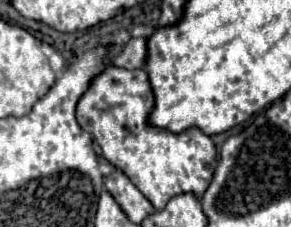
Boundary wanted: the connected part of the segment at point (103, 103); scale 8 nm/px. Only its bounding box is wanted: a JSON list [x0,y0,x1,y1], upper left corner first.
[75,65,217,211]

